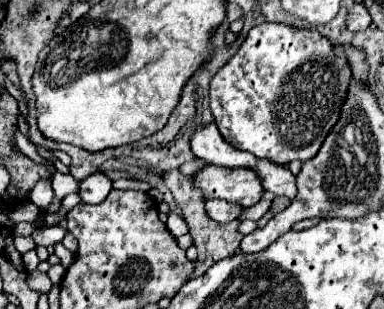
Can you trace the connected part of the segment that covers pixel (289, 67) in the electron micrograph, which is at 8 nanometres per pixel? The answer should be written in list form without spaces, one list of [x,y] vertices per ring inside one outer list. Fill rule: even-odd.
[[[286,24],[254,26],[236,54],[210,80],[210,108],[220,134],[238,150],[248,150],[256,158],[268,158],[286,166],[292,160],[306,162],[320,150],[326,134],[340,116],[352,70],[346,58],[334,54],[326,36],[312,30],[298,30]]]

